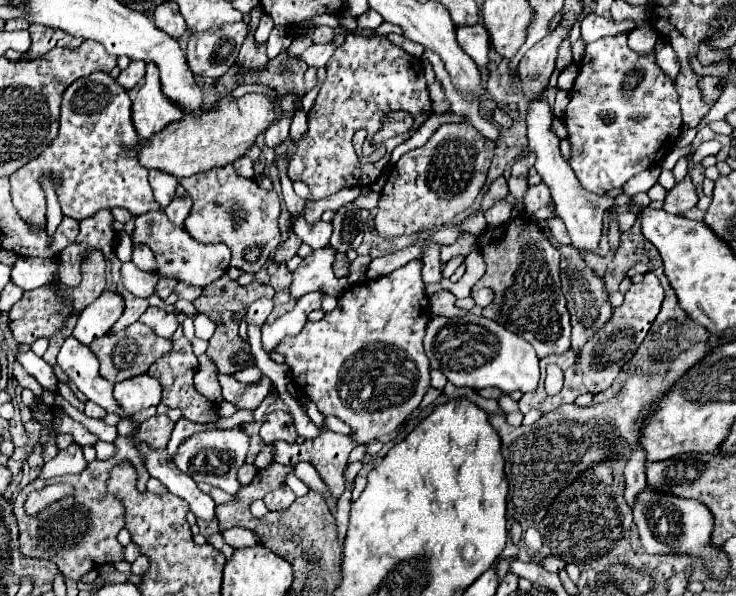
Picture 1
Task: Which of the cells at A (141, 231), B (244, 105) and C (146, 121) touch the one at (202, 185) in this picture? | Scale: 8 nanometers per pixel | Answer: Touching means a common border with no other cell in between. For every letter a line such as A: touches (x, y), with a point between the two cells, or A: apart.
A: touches (209, 243)
B: touches (205, 171)
C: apart

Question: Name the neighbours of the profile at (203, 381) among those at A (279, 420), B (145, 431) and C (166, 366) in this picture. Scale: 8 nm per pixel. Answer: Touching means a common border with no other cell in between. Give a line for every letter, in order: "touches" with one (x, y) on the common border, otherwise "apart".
A: apart
B: apart
C: touches (196, 388)

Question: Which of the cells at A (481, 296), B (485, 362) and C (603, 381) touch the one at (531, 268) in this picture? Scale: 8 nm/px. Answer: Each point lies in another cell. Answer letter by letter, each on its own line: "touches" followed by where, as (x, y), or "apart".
A: touches (492, 293)
B: touches (513, 333)
C: touches (556, 354)

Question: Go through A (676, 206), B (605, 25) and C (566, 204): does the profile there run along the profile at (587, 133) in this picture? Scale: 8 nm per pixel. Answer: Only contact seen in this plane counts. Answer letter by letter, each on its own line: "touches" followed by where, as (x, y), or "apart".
A: apart
B: touches (607, 36)
C: touches (580, 182)

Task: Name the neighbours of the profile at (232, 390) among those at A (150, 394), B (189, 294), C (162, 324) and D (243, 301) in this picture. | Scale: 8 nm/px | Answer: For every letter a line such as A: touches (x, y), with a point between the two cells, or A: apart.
A: apart
B: apart
C: apart
D: touches (225, 373)

